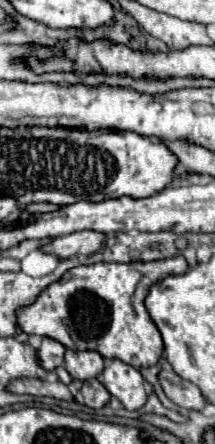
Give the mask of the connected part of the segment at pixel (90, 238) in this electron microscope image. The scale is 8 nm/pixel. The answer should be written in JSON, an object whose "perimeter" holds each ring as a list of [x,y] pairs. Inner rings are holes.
{"perimeter":[[[76,231],[70,235],[62,235],[52,239],[48,245],[42,247],[44,253],[54,255],[58,259],[70,259],[78,255],[92,255],[104,247],[104,235],[96,231]]]}

